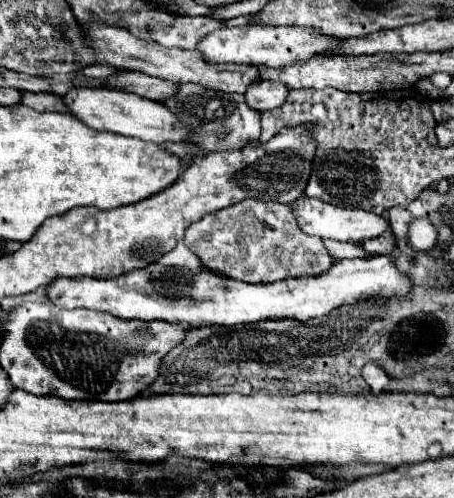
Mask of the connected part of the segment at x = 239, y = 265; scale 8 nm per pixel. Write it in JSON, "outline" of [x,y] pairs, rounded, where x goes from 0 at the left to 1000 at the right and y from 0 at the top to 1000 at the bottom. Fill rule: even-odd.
{"outline":[[[535,402],[518,414],[456,430],[407,462],[403,490],[430,506],[460,542],[553,570],[667,554],[694,558],[738,530],[738,518],[720,506],[711,482],[672,470],[654,450],[641,414],[615,406]]]}

